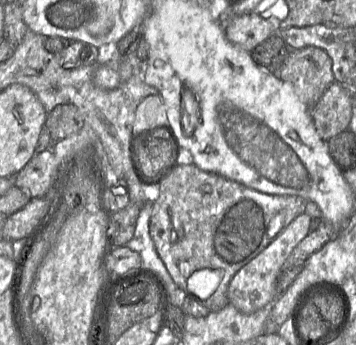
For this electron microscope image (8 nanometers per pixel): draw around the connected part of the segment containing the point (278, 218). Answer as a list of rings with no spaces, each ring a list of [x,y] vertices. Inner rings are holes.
[[[184,159],[183,163],[176,166],[154,191],[154,203],[150,217],[149,232],[158,255],[164,262],[169,274],[177,286],[180,287],[188,297],[193,298],[207,307],[210,312],[218,312],[230,303],[228,298],[228,287],[233,276],[240,268],[250,262],[271,242],[273,242],[297,216],[304,213],[306,204],[307,200],[301,196],[270,195],[262,193],[218,174],[205,172],[194,165],[189,159]]]

